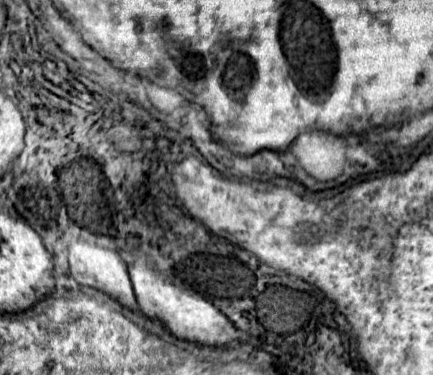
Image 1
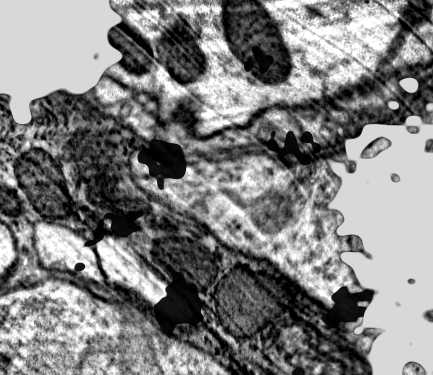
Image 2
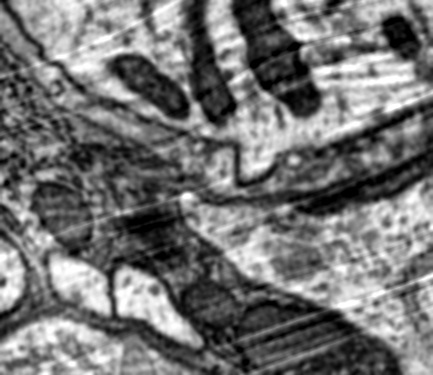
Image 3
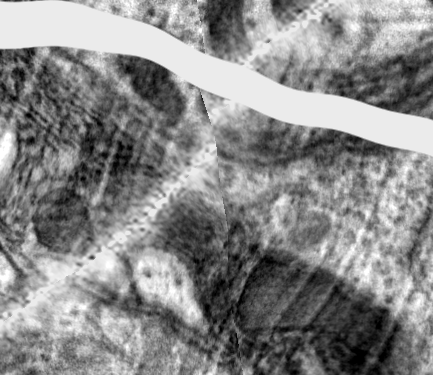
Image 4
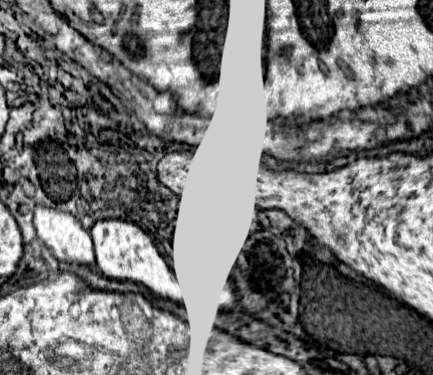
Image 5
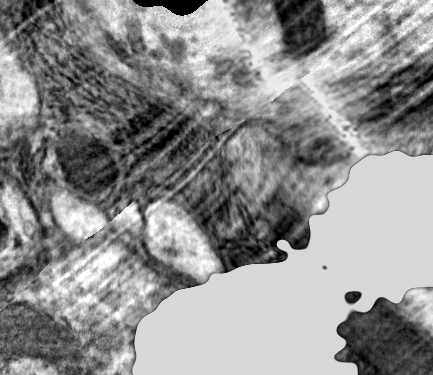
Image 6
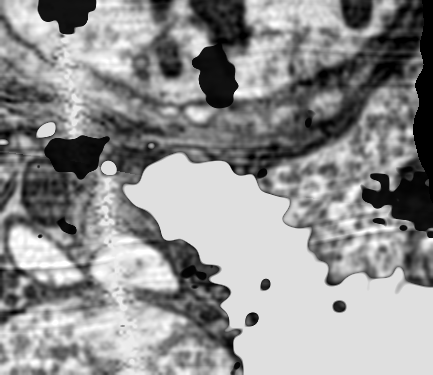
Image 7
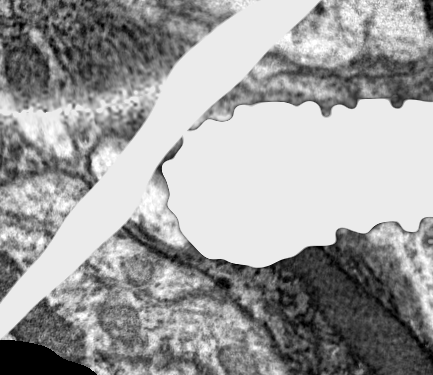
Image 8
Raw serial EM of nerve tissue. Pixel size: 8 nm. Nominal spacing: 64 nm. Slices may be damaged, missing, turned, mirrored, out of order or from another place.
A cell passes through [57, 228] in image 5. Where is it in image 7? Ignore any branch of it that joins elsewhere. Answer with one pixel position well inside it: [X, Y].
[34, 255]

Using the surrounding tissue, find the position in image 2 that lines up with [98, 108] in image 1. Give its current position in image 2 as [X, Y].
[42, 110]

